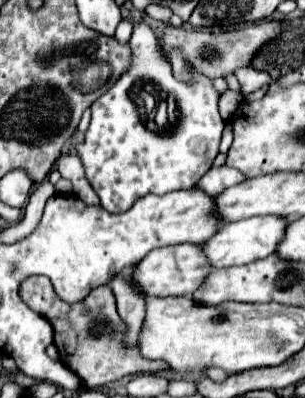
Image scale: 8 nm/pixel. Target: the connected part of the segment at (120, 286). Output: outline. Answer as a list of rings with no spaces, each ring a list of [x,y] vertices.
[[[128,273],[116,275],[110,281],[110,287],[116,295],[118,315],[128,327],[128,331],[124,333],[124,347],[134,347],[138,343],[138,333],[140,333],[140,327],[142,327],[144,299],[140,295],[134,295],[134,291],[130,291],[130,283],[126,283],[126,279],[130,279]]]

